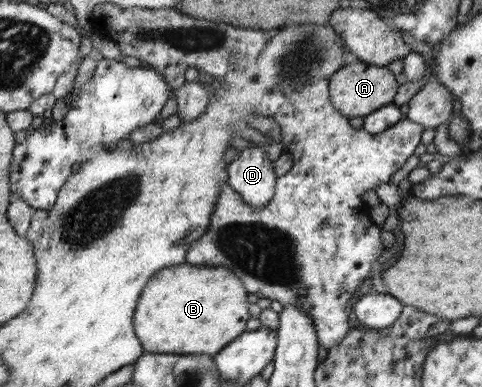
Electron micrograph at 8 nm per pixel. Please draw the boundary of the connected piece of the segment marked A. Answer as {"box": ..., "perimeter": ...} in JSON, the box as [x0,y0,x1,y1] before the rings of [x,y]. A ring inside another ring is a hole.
{"box":[328,59,400,117],"perimeter":[[[359,59],[347,63],[328,78],[328,89],[332,106],[343,117],[365,117],[376,110],[394,103],[393,98],[400,86],[395,81],[395,73],[384,66],[364,63]]]}

